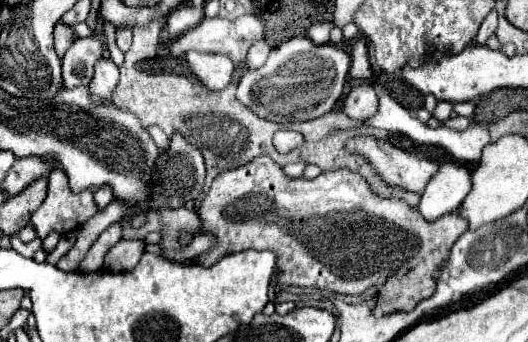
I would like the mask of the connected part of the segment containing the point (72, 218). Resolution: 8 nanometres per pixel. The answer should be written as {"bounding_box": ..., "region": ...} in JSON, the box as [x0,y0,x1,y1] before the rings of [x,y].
{"bounding_box":[30,169,98,239],"region":[[[52,169],[52,173],[48,175],[48,195],[44,199],[44,203],[36,209],[36,213],[32,215],[30,223],[34,225],[36,233],[40,239],[46,239],[48,233],[58,231],[60,235],[78,229],[82,223],[86,223],[90,217],[94,217],[98,213],[98,205],[94,203],[94,193],[90,189],[84,189],[80,193],[74,193],[68,187],[68,175],[62,169]]]}

